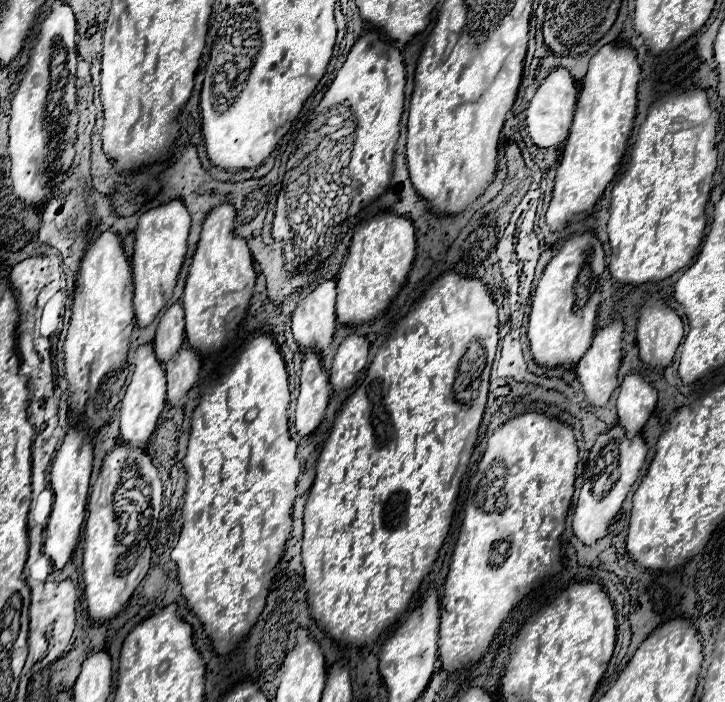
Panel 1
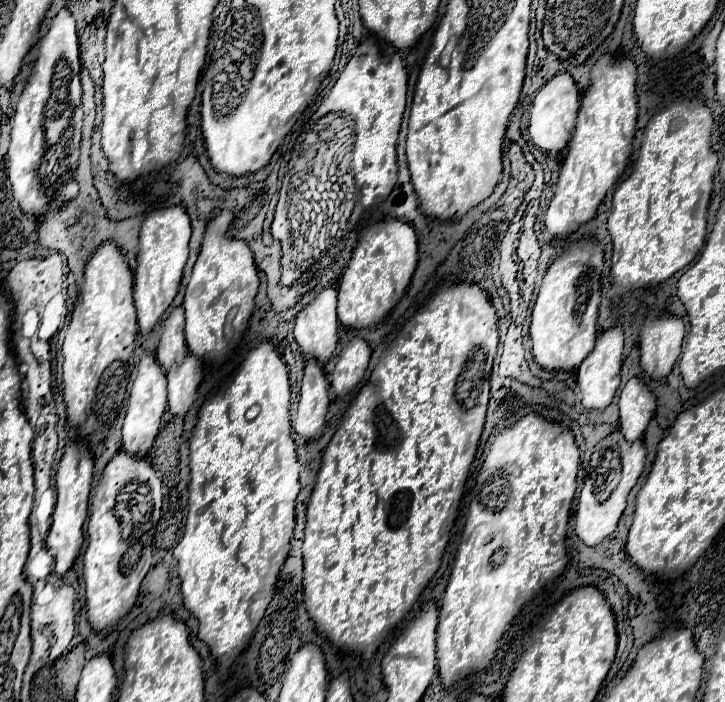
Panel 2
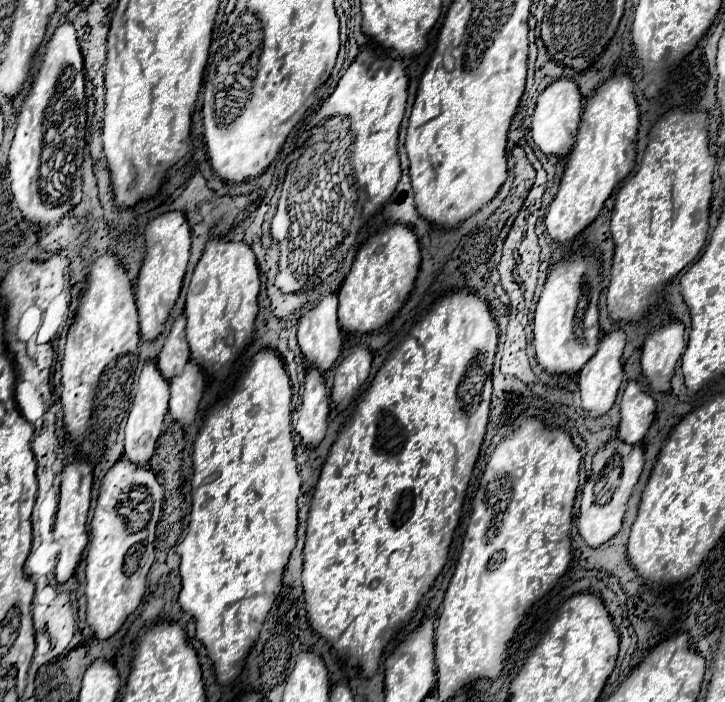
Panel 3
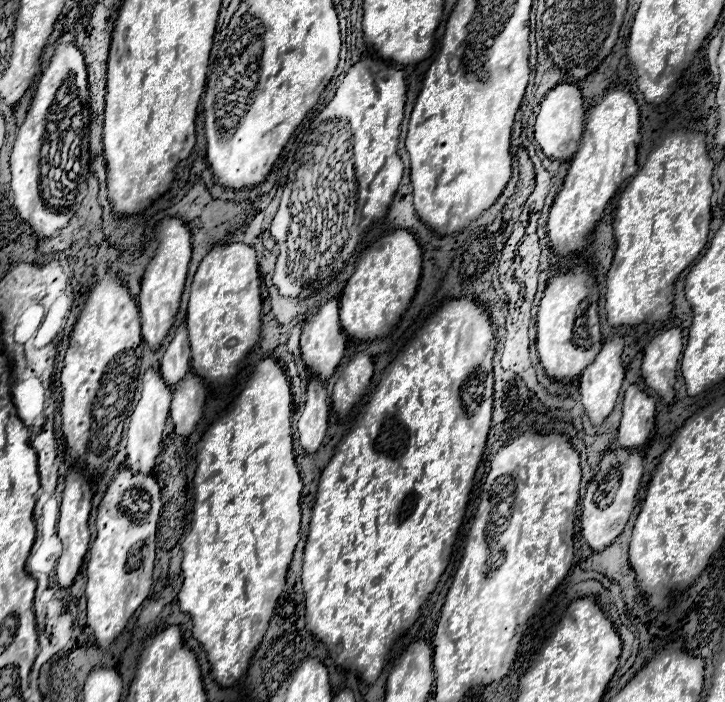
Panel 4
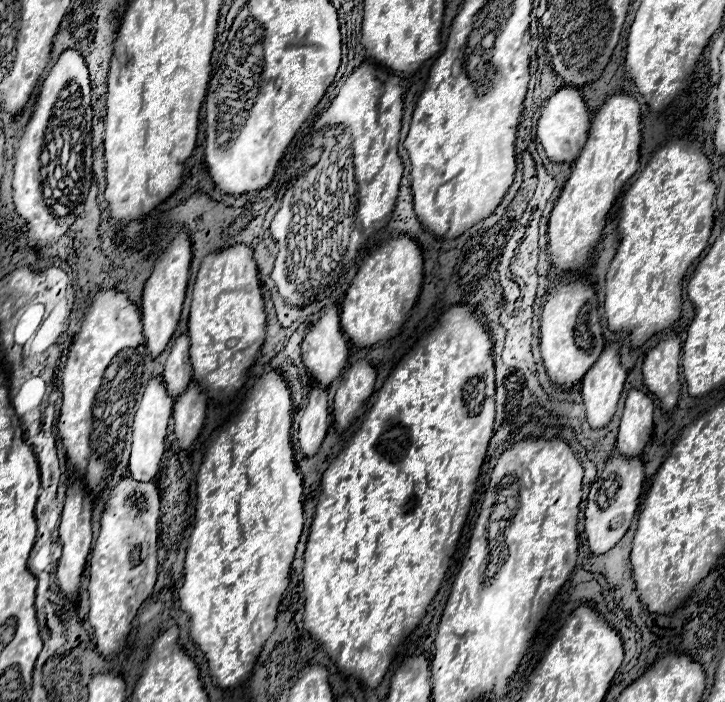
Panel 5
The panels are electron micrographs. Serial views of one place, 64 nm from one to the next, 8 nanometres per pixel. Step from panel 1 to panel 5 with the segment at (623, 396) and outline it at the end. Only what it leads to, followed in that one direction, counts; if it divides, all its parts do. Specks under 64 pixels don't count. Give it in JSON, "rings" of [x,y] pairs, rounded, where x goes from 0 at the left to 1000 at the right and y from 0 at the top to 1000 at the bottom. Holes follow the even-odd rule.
{"rings":[[[869,556],[863,564],[863,575],[861,575],[861,590],[858,590],[855,613],[852,613],[852,627],[850,627],[850,641],[855,647],[863,647],[863,652],[874,652],[874,647],[883,650],[888,635],[894,632],[894,627],[899,621],[899,613],[902,613],[902,573],[899,573],[899,567],[894,567],[883,556]]]}

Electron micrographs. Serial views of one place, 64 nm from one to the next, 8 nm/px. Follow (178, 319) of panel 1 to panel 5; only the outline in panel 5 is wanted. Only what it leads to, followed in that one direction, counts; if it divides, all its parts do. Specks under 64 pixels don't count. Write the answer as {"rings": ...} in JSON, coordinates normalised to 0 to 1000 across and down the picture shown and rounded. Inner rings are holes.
{"rings":[[[251,476],[240,484],[240,493],[234,496],[234,504],[229,510],[226,519],[226,530],[223,530],[223,541],[229,544],[232,561],[243,567],[243,561],[248,561],[251,556],[257,556],[257,550],[265,541],[265,519],[262,519],[262,507],[259,507],[259,496],[262,496],[262,484],[259,476]]]}

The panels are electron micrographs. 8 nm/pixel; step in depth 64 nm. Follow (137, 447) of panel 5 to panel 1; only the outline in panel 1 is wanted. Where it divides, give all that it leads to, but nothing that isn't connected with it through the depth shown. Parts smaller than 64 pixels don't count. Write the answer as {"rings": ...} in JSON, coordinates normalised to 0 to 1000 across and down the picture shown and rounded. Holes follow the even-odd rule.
{"rings":[[[196,490],[185,501],[185,533],[174,553],[174,561],[168,567],[166,578],[166,618],[171,630],[185,630],[193,635],[201,635],[204,624],[210,621],[218,593],[229,573],[229,536],[223,516],[215,510],[210,490]]]}

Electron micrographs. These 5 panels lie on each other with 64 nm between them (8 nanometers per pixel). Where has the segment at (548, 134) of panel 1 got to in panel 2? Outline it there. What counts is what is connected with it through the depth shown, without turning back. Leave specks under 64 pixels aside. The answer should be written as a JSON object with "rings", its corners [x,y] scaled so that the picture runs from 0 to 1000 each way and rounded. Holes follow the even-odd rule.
{"rings":[[[783,103],[767,105],[764,111],[759,111],[745,131],[739,134],[734,154],[731,154],[731,197],[734,202],[756,217],[772,217],[775,211],[781,211],[781,202],[786,199],[786,191],[792,185],[792,168],[797,162],[797,145],[800,145],[800,125],[794,123],[794,117],[789,114],[789,108]]]}

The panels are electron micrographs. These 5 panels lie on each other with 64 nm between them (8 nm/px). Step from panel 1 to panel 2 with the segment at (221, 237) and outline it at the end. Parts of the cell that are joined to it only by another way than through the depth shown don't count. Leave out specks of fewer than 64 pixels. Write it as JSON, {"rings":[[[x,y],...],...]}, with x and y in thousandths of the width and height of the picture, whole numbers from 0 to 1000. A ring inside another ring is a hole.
{"rings":[[[303,299],[284,319],[276,362],[257,407],[251,433],[257,444],[257,487],[262,504],[279,513],[298,513],[302,520],[309,519],[312,514],[306,513],[314,507],[314,501],[303,499],[323,499],[334,484],[334,476],[342,467],[342,453],[350,442],[350,422],[359,405],[350,362],[345,359],[342,348],[314,336],[320,311],[323,305],[317,299]]]}

